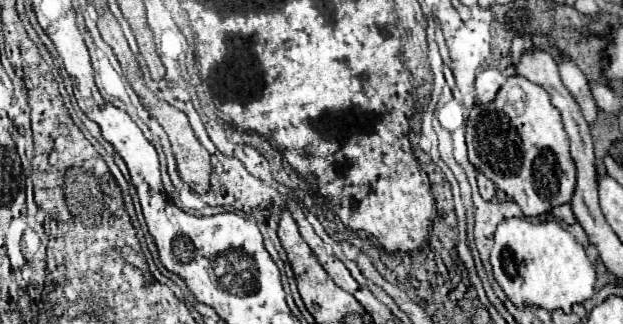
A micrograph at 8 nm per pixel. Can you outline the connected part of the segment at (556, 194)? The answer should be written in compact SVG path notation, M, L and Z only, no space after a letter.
M525 76L507 78L505 86L497 92L491 104L479 104L471 110L467 120L467 150L471 164L485 172L489 180L501 188L509 200L515 200L525 216L539 216L557 204L571 200L575 190L575 162L569 152L569 138L561 122L561 112L551 104L551 96L539 84L529 82Z

